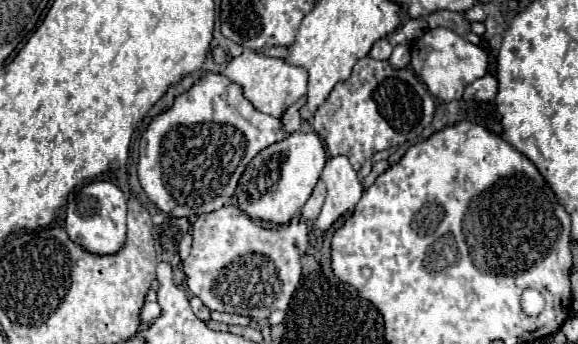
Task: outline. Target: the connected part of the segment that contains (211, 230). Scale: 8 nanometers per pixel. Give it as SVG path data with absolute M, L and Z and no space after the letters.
M235 205L199 215L191 225L193 247L183 261L189 291L211 311L267 319L273 311L285 311L301 281L299 257L309 247L309 227L295 217L283 227L265 227L249 219Z

